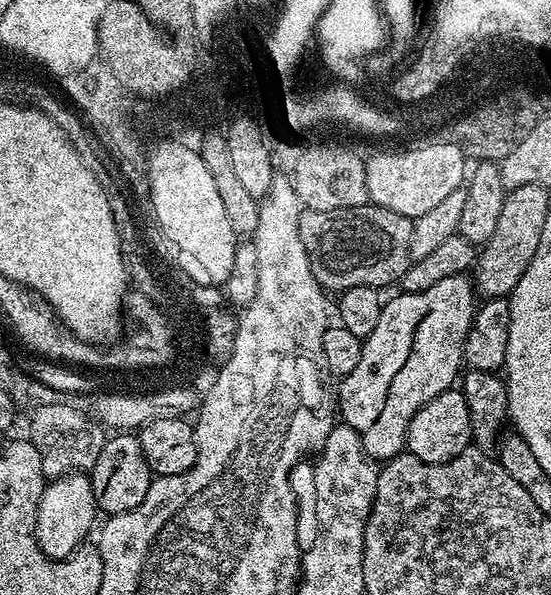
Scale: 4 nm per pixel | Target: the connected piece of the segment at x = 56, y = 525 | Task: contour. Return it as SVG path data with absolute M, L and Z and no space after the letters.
M85 472L64 474L52 479L49 487L41 490L38 500L36 536L39 548L48 558L67 560L86 541L89 529L99 518L93 483Z

